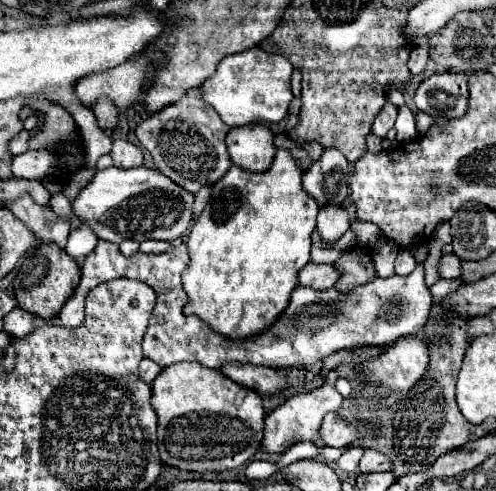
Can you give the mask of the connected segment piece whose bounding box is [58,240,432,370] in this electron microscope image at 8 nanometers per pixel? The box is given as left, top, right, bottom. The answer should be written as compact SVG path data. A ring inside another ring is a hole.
M98 240L96 250L92 250L82 262L82 280L76 292L62 306L58 318L62 326L76 328L84 322L84 300L86 294L108 280L114 278L134 278L146 282L156 292L156 306L148 324L148 330L142 340L144 358L160 364L162 368L176 362L200 362L208 368L220 368L224 362L240 364L264 364L270 368L292 368L292 366L312 366L322 358L330 356L336 350L354 348L362 344L386 346L400 336L418 334L428 320L432 296L424 288L424 264L420 262L416 270L408 276L390 276L374 278L372 282L354 288L350 294L340 294L334 288L314 290L296 286L288 308L260 334L242 340L230 340L220 332L214 332L198 316L186 316L182 308L186 306L186 292L182 288L182 272L188 268L188 248L186 244L170 248L166 254L144 254L136 252L134 256L124 256L118 250L118 244Z

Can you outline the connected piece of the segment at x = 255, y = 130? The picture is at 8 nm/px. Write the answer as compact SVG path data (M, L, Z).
M246 124L246 128L230 128L226 146L234 164L250 172L264 172L276 152L272 140L274 134L266 124Z

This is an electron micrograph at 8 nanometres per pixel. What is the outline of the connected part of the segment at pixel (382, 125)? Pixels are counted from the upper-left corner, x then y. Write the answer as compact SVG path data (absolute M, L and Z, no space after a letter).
M388 102L388 104L378 112L378 116L376 116L374 124L372 124L372 132L374 132L376 136L380 136L380 138L386 138L386 132L394 126L396 116L398 116L398 108L396 108L392 102Z

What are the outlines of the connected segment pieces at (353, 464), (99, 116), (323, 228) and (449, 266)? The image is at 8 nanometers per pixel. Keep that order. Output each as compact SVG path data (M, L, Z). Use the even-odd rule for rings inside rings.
M352 446L352 448L346 448L344 454L336 460L336 466L348 474L356 474L358 472L358 460L362 458L364 450L360 446Z
M100 98L94 106L92 106L92 112L96 114L96 120L98 120L98 126L100 128L114 128L116 122L118 122L118 112L116 112L116 106L108 100L108 98Z
M328 206L320 210L318 214L318 232L322 236L322 242L334 242L338 240L346 230L350 228L348 210L344 206Z
M454 254L442 256L442 264L440 264L440 268L438 268L440 276L442 276L442 278L458 278L458 276L462 274L460 262L462 262L462 260L460 260L458 256L454 256Z

